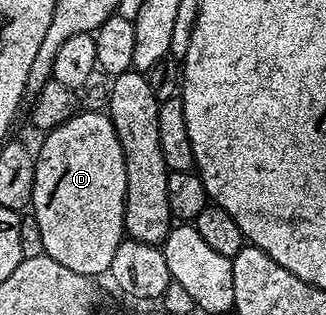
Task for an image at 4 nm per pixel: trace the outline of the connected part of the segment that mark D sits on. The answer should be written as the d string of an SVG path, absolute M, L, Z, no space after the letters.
M75 112L68 122L56 126L41 137L42 145L34 161L34 189L32 190L32 215L40 226L44 238L44 253L60 266L68 266L75 274L91 278L105 277L112 266L116 246L124 238L126 226L126 163L120 138L112 126L109 115L102 112Z

